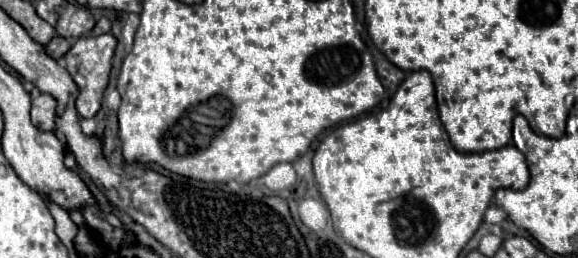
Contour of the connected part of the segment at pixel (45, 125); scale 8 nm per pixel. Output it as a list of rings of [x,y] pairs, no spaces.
[[[41,93],[37,99],[33,99],[31,107],[31,121],[41,131],[53,131],[55,129],[55,107],[57,101],[51,95]]]

